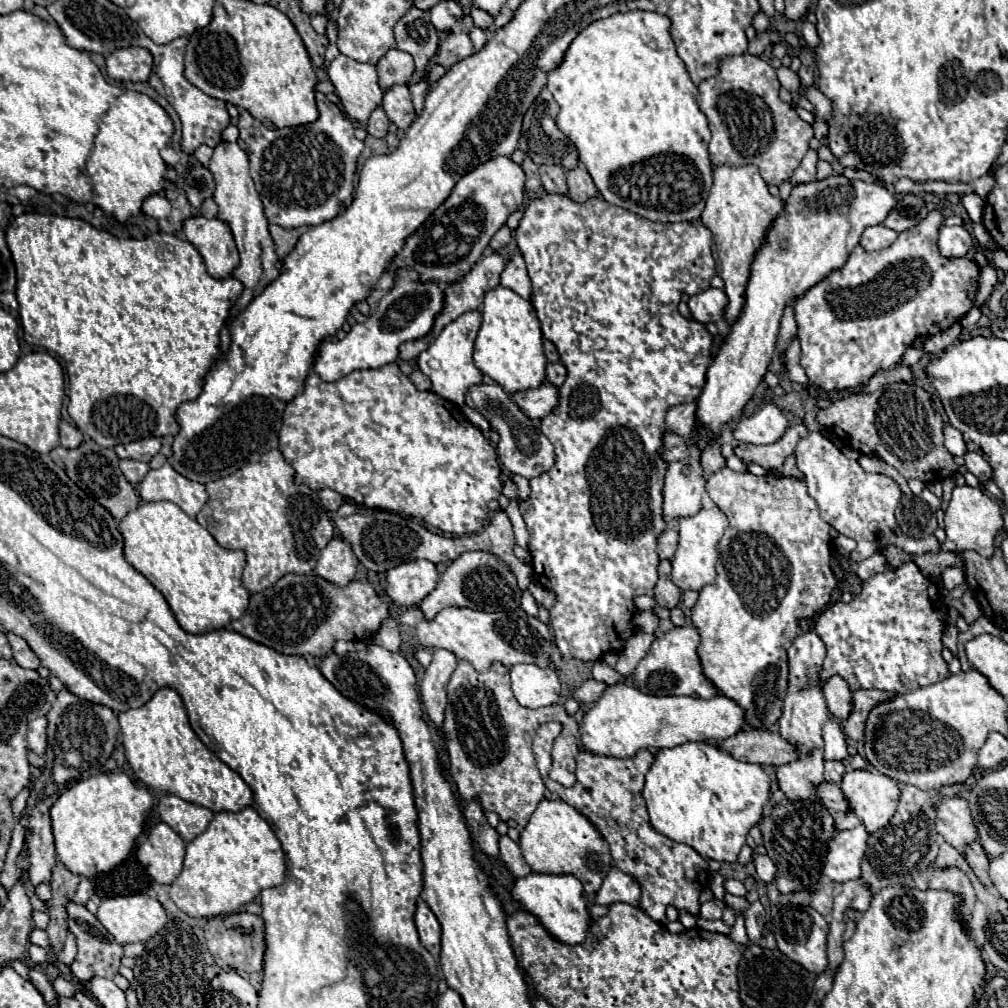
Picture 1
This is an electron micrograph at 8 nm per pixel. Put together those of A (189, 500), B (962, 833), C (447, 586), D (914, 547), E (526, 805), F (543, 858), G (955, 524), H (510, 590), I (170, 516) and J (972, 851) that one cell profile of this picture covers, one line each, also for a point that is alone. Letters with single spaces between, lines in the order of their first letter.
A
B
C H
D
E
F
G
I
J

